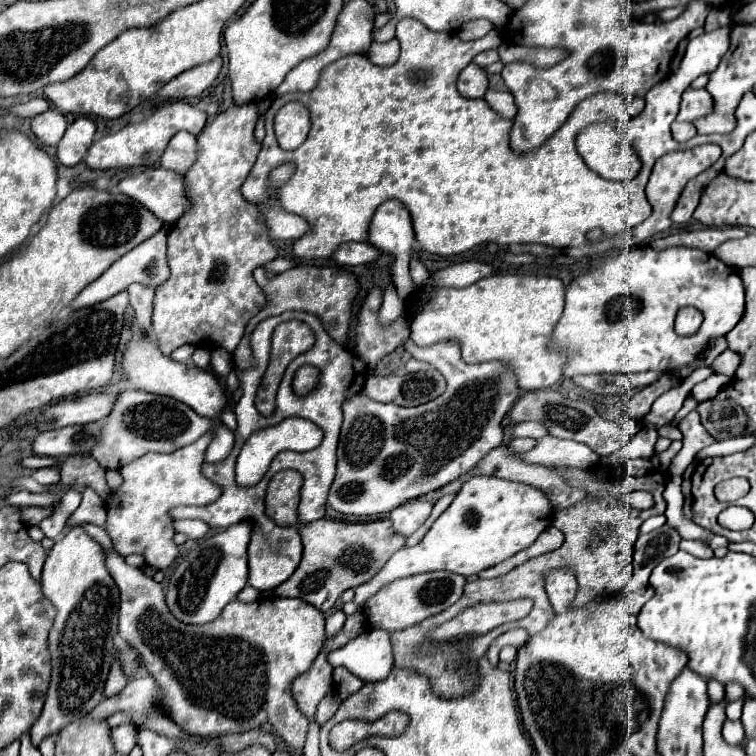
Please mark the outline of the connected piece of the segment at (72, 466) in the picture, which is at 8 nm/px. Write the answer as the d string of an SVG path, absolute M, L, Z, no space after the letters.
M70 455L62 461L64 485L94 485L94 491L102 499L110 499L112 491L104 479L104 469L90 455Z

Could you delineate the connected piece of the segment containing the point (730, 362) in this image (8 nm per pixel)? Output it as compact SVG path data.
M722 351L718 355L718 359L712 361L712 369L714 373L720 373L720 375L726 375L726 377L732 377L735 374L736 369L740 365L740 355L736 351Z

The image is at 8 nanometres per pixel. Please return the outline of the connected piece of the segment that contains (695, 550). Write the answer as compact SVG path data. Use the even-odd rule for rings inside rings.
M698 539L698 541L682 541L682 543L680 543L680 549L692 553L694 557L702 557L702 559L714 555L712 549L708 547L708 541L702 541L702 539Z

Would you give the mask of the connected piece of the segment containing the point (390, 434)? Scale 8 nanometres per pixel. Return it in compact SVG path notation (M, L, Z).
M408 337L402 341L402 347L414 359L428 361L432 367L436 367L448 381L448 387L434 401L410 409L396 403L378 403L366 399L364 393L354 395L344 403L344 423L338 443L338 469L328 493L328 505L338 513L368 517L392 511L408 499L416 499L458 479L504 439L500 423L520 395L518 385L514 383L514 377L510 375L510 371L506 371L506 367L502 367L500 363L464 363L456 341L440 341L430 347L418 347Z

